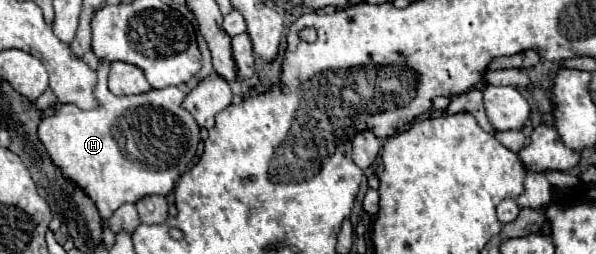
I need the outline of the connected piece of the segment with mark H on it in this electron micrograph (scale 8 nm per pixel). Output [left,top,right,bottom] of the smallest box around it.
[39,61,201,219]

